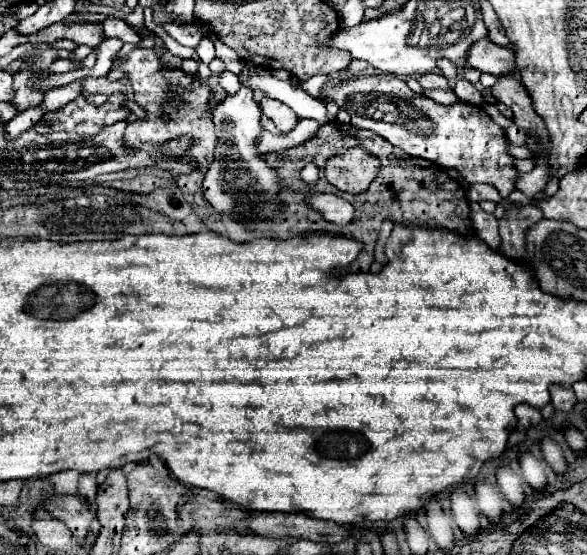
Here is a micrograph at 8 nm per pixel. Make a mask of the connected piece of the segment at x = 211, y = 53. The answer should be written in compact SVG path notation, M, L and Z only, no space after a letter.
M203 37L195 51L199 59L206 64L209 64L216 57L214 43L208 37Z

